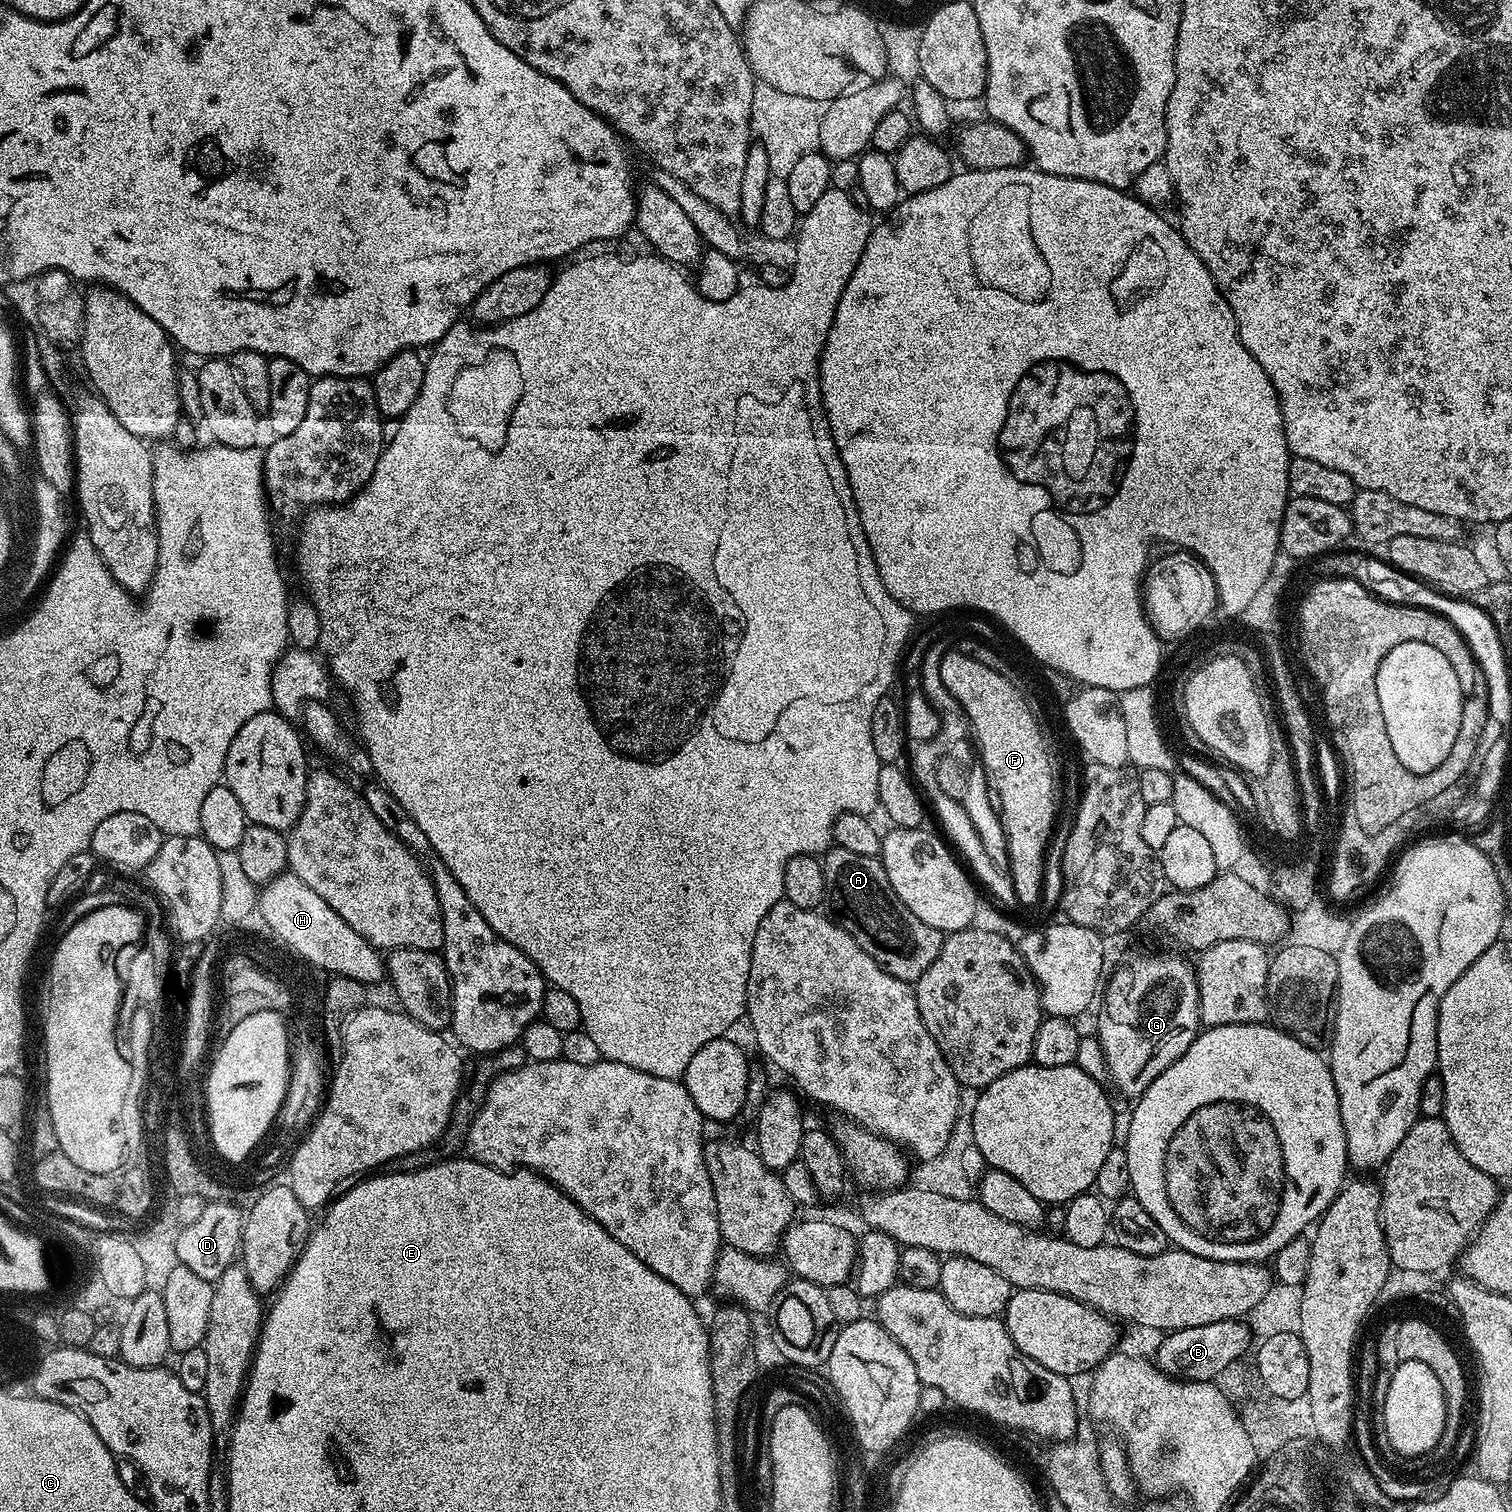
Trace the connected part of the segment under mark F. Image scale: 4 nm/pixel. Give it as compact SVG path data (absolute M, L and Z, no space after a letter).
M951 650L942 658L941 676L943 685L965 712L975 751L998 805L1008 843L1008 872L1016 899L1021 905L1039 905L1044 888L1045 853L1053 839L1052 823L1056 820L1057 777L1048 769L1040 752L1040 741L1045 733L1040 730L1040 724L1023 696L1025 693L998 674L998 670L982 666L982 662L962 651Z

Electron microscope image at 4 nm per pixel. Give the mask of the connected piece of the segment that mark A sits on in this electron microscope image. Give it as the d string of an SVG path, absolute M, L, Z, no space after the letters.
M839 846L829 847L823 853L824 877L826 878L826 900L836 913L835 919L858 942L886 974L899 980L914 982L930 970L930 962L938 958L944 945L945 933L934 926L926 926L918 914L910 914L894 894L894 886L890 886L890 878L879 858L866 854L854 854L854 850L846 850Z

